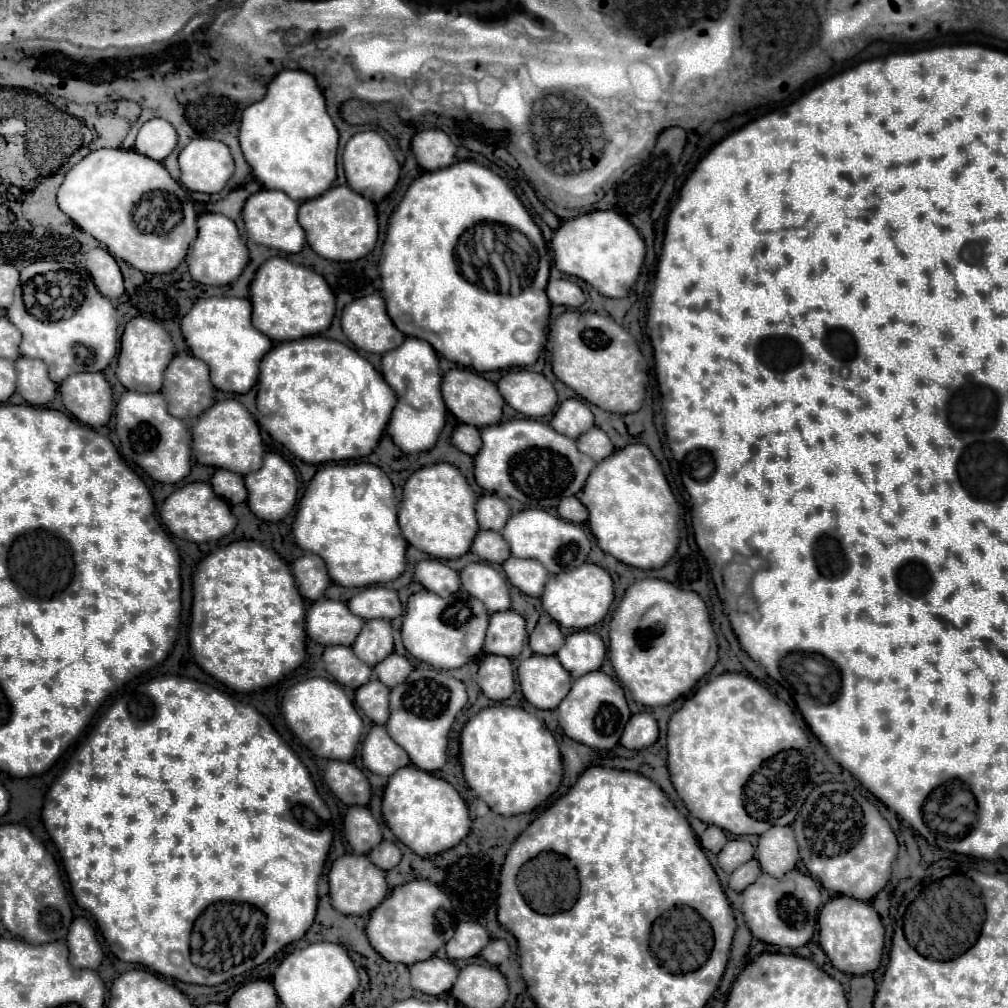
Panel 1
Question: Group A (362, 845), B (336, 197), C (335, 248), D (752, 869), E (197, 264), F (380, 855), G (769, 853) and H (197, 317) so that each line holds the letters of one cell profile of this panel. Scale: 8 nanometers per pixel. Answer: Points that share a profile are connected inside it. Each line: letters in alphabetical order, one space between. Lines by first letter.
A
B C
D
E
F
G
H

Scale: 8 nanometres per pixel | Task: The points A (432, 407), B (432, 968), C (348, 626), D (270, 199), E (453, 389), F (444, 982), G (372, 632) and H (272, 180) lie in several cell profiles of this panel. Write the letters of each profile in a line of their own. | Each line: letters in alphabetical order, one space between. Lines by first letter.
A
B F
C
D
E
G
H

